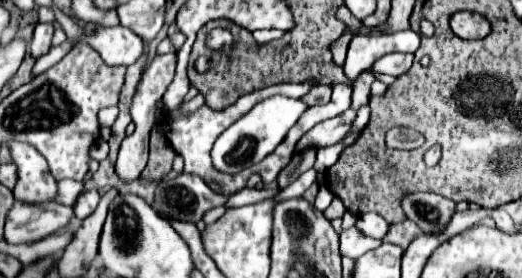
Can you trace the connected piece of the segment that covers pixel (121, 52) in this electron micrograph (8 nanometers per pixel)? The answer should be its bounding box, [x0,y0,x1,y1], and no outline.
[81,26,143,66]

